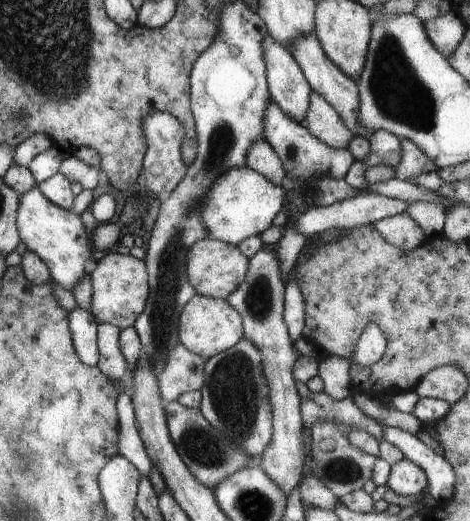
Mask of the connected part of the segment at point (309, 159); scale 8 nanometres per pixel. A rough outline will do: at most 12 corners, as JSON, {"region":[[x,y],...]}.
{"region":[[269,102],[263,139],[289,187],[271,225],[306,210],[317,178],[343,179],[346,148],[313,139]]}

